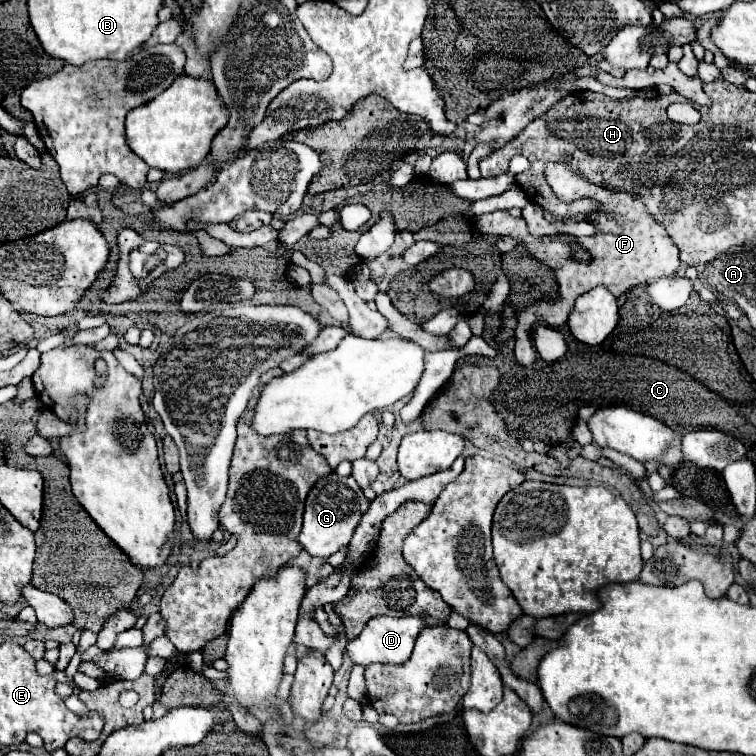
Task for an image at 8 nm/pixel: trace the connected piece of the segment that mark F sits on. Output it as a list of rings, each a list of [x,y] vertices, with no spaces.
[[[550,162],[550,166],[546,166],[546,180],[554,188],[554,192],[558,196],[562,196],[562,200],[566,200],[566,202],[572,202],[578,198],[592,198],[598,204],[596,210],[586,214],[586,222],[596,226],[596,234],[576,240],[576,246],[586,250],[592,256],[592,262],[574,260],[570,242],[564,242],[560,238],[550,238],[550,236],[534,238],[528,232],[528,224],[522,216],[512,218],[508,212],[492,212],[492,214],[482,214],[482,216],[470,218],[470,226],[474,232],[494,234],[494,236],[512,236],[536,260],[544,262],[556,274],[556,282],[558,282],[558,296],[556,298],[538,300],[532,306],[518,310],[516,356],[518,356],[518,362],[522,366],[532,364],[536,358],[534,340],[532,340],[534,328],[540,324],[546,324],[550,328],[562,326],[566,322],[572,306],[574,306],[574,300],[580,294],[592,290],[594,286],[606,286],[616,298],[620,298],[622,294],[630,292],[638,284],[644,284],[648,280],[662,278],[662,276],[664,278],[672,276],[680,266],[676,244],[668,236],[666,228],[650,216],[650,212],[646,210],[646,206],[642,204],[640,198],[634,198],[626,192],[614,192],[614,190],[606,190],[600,186],[592,186],[590,182],[586,182],[578,172],[574,172],[566,164]]]

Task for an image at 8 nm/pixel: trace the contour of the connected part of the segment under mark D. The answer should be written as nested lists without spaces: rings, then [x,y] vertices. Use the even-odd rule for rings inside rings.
[[[374,616],[370,618],[370,622],[364,626],[364,630],[348,642],[346,652],[352,658],[354,664],[374,664],[374,662],[386,662],[386,664],[400,664],[406,662],[412,654],[414,648],[414,640],[418,638],[418,632],[424,628],[426,624],[418,618],[418,616]]]

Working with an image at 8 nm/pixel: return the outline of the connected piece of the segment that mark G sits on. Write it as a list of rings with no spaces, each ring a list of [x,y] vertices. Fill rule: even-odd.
[[[330,472],[326,478],[320,478],[308,492],[306,510],[304,510],[304,526],[298,536],[298,542],[312,556],[324,556],[324,558],[332,556],[334,552],[338,552],[350,542],[354,528],[358,526],[362,518],[362,510],[366,510],[368,506],[370,506],[370,500],[362,494],[362,488],[356,484],[352,476],[342,478]]]

